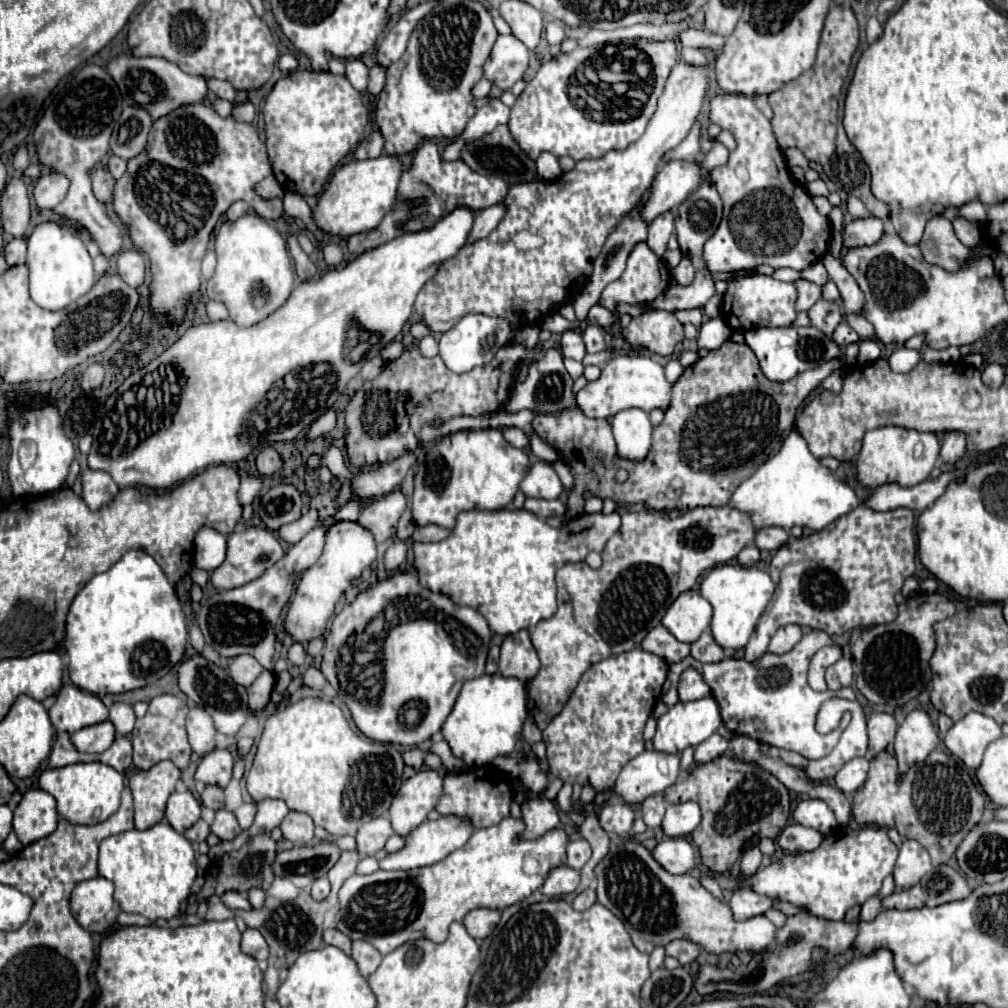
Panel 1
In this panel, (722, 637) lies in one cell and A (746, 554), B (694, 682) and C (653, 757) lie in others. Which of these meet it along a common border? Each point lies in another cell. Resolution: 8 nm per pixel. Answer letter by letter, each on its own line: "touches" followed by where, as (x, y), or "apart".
A: touches (747, 565)
B: apart
C: apart

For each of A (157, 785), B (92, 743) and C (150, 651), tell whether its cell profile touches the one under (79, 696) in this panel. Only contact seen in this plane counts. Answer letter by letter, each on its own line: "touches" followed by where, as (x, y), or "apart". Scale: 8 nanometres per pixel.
A: apart
B: touches (88, 725)
C: touches (85, 689)

